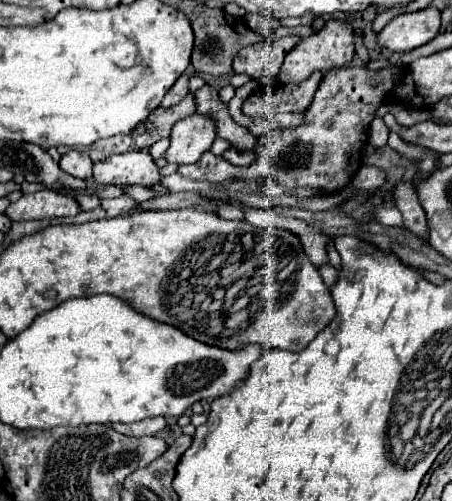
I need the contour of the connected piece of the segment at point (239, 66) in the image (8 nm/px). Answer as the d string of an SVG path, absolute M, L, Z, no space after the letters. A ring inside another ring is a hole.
M286 35L282 39L276 39L272 45L250 45L238 51L234 57L234 73L244 73L250 79L260 77L274 77L278 75L282 61L286 53L300 41L296 35Z

